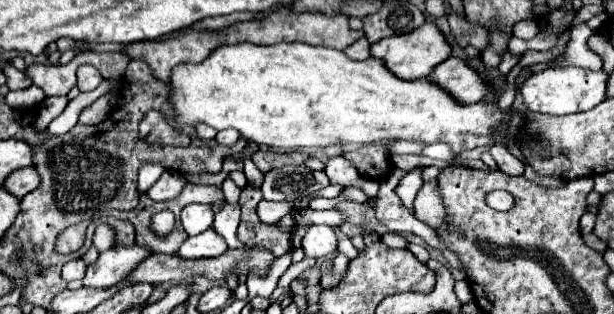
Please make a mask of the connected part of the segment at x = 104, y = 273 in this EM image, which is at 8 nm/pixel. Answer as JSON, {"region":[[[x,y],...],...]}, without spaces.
{"region":[[[131,244],[131,246],[113,246],[99,254],[97,262],[89,264],[86,269],[83,286],[87,288],[111,288],[117,282],[133,270],[133,266],[139,266],[147,256],[151,254],[149,248]]]}

